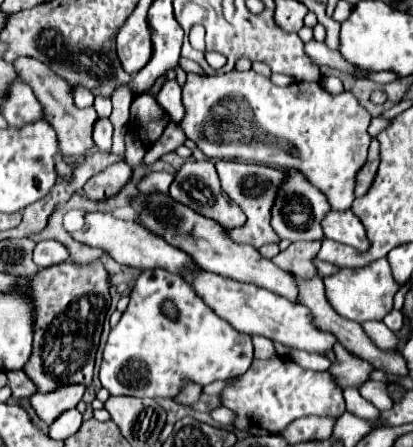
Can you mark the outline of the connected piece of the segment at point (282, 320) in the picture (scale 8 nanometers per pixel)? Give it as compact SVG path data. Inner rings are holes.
M190 269L182 275L182 279L218 317L222 317L242 333L256 333L272 341L280 341L290 349L304 349L308 353L324 353L332 349L332 345L336 343L336 337L332 337L332 333L322 333L312 325L308 309L304 309L302 305L294 305L286 297L280 297L272 291L266 291L250 283L226 279L204 269Z

